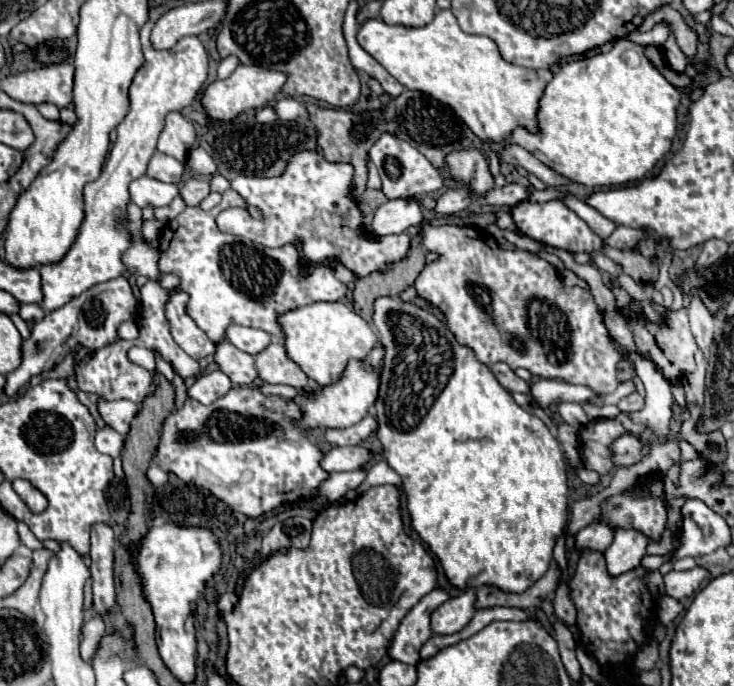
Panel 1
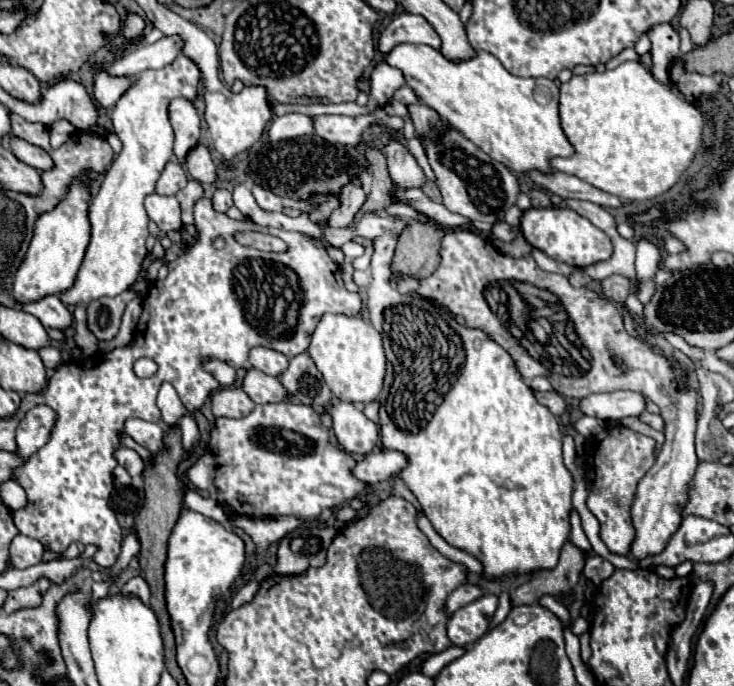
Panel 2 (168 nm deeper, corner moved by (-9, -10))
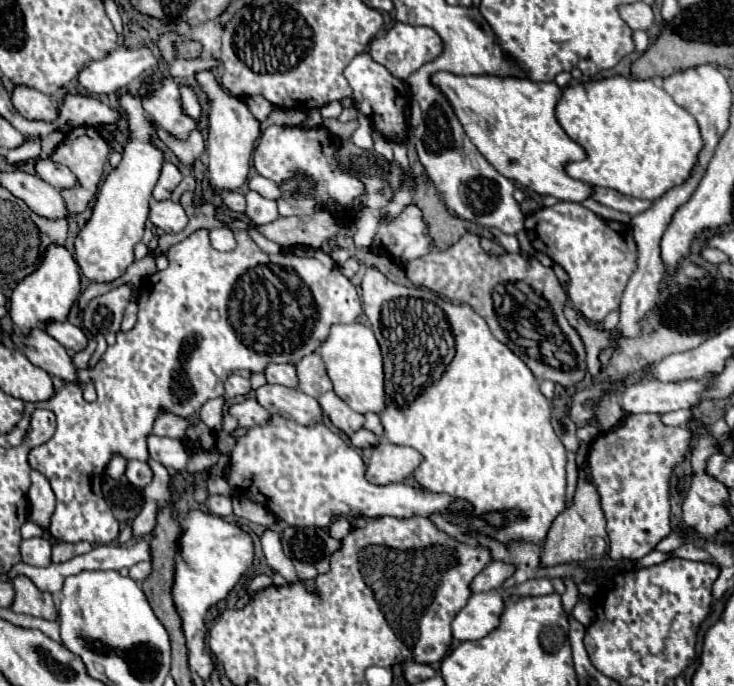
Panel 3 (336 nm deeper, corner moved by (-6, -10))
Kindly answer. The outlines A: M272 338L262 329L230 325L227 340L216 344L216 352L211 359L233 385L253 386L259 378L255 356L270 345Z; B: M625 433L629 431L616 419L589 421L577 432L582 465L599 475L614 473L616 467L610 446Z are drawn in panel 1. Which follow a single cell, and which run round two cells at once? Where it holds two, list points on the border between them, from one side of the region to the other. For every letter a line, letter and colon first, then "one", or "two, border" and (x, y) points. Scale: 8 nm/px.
A: two, border (227, 339), (241, 350), (254, 356)
B: one

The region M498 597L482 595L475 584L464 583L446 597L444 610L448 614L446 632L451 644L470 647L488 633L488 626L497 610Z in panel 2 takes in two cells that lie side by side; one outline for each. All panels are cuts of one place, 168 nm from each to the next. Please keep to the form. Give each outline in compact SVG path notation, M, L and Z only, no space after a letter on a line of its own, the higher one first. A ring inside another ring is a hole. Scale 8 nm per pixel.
M464 583L460 587L456 587L451 594L446 597L444 610L450 616L455 611L469 605L476 599L482 596L482 590L475 584Z
M482 595L469 605L448 616L446 632L451 644L470 647L488 633L488 626L497 610L498 597Z

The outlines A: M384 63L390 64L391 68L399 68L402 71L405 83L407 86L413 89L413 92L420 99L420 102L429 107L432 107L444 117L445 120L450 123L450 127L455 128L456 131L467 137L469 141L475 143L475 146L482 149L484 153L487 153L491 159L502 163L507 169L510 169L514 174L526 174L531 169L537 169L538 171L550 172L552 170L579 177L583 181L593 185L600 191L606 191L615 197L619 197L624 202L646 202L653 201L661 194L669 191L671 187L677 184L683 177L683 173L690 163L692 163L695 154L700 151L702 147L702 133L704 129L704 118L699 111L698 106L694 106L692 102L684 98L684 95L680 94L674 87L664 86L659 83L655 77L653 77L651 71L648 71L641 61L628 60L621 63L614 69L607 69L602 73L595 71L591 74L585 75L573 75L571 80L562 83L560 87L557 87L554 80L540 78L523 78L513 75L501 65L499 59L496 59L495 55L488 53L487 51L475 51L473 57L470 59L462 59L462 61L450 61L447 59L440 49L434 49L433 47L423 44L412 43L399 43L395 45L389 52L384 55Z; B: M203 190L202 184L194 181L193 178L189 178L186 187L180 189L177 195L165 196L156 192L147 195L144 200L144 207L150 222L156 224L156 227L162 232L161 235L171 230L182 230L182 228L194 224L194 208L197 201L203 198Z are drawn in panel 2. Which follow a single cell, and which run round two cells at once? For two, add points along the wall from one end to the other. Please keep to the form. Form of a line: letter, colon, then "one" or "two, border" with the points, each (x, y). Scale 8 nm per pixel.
A: two, border (560, 87), (559, 123), (573, 151), (568, 156), (554, 156), (549, 161), (552, 169)
B: two, border (174, 195), (179, 204), (182, 227)

